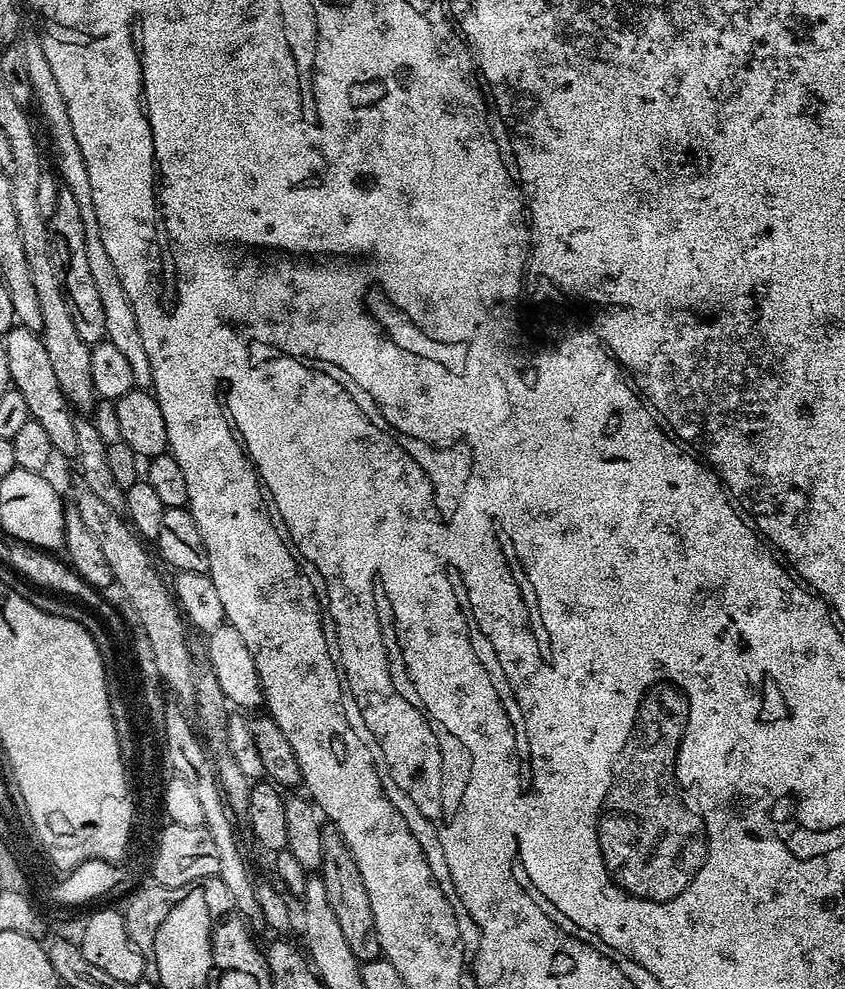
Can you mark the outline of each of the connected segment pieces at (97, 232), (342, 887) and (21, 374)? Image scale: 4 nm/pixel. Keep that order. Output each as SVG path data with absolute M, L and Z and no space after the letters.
M39 39L32 40L29 44L25 43L23 49L26 54L26 71L30 73L34 104L35 107L40 107L40 112L44 115L44 124L48 127L48 140L52 143L52 160L56 163L55 173L66 191L74 194L74 202L78 202L78 211L82 214L82 226L86 234L86 262L90 265L90 278L94 278L94 286L98 289L98 298L102 302L102 314L106 318L104 335L126 357L126 363L134 374L135 387L151 389L150 357L147 356L142 343L138 322L134 319L134 306L130 306L130 298L126 298L126 290L122 290L118 270L114 270L110 254L106 254L106 246L102 246L102 230L98 226L98 214L94 210L94 194L90 194L90 174L86 174L82 150L78 146L78 138L74 138L74 126L70 126L66 98L62 98L62 90L58 90L58 81L54 79L54 70L50 70L50 62L46 62L43 43Z
M331 822L322 827L322 866L318 873L326 886L326 895L350 950L354 950L357 960L381 959L378 930L374 922L374 910L370 910L370 894L366 894L366 882L362 882L362 870L358 870L358 862L354 862L354 854L346 846L338 826Z
M13 326L3 337L2 347L6 350L8 378L11 387L26 398L26 406L30 406L30 414L34 422L39 422L50 437L53 453L60 452L68 458L75 457L78 450L77 434L74 434L74 412L68 399L62 394L62 386L58 386L58 378L50 366L50 358L46 354L46 346L40 341L37 333L23 326Z

